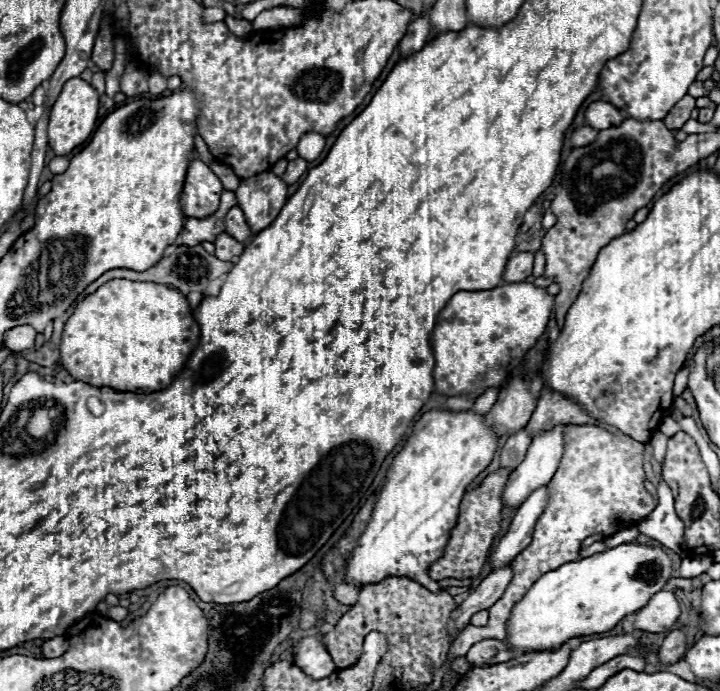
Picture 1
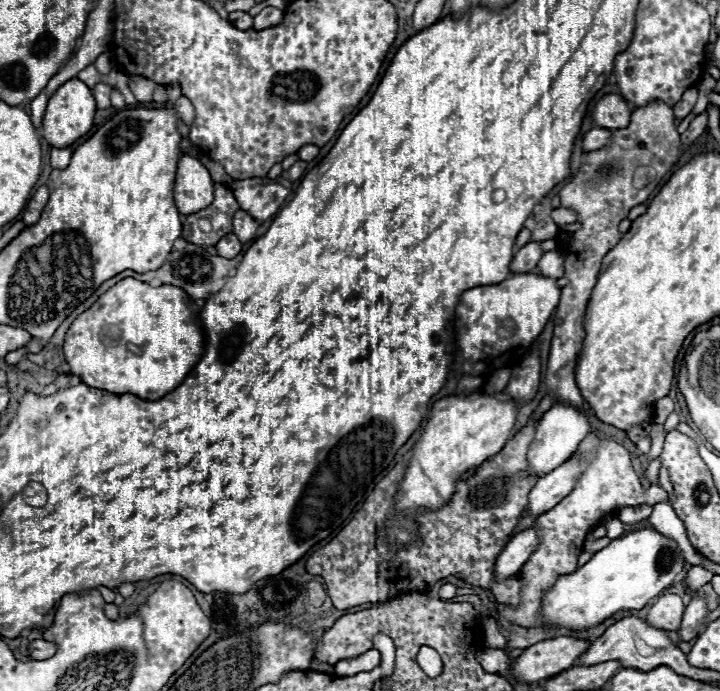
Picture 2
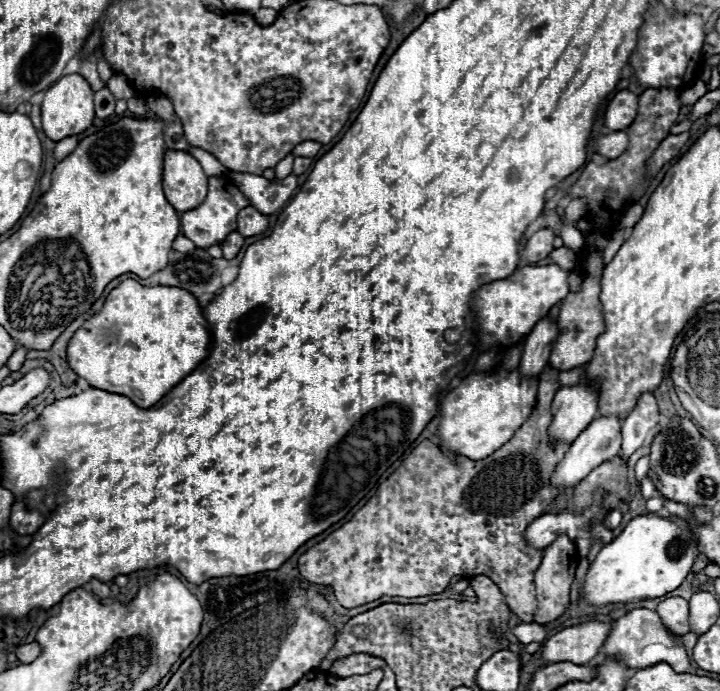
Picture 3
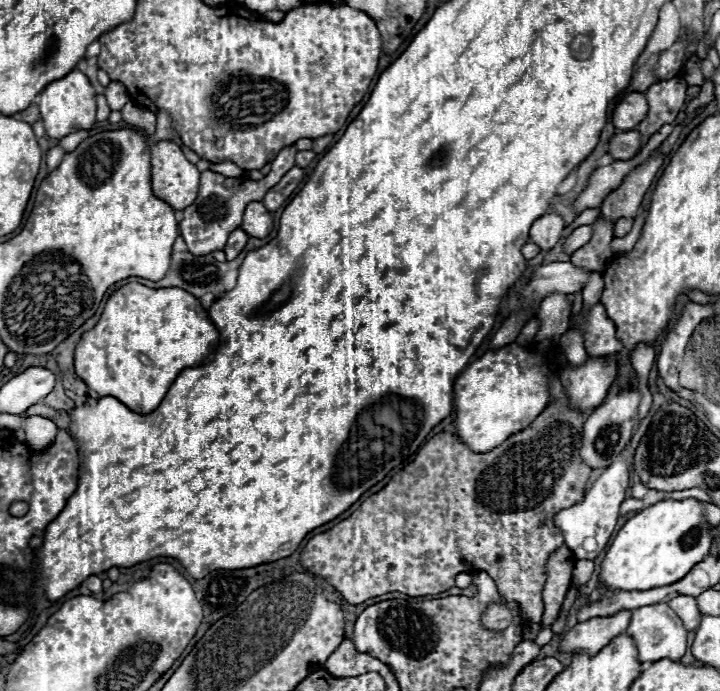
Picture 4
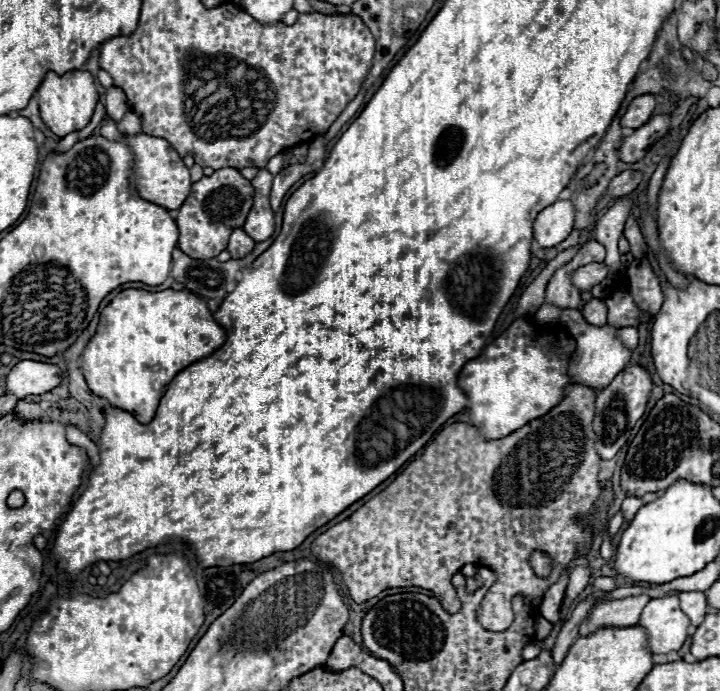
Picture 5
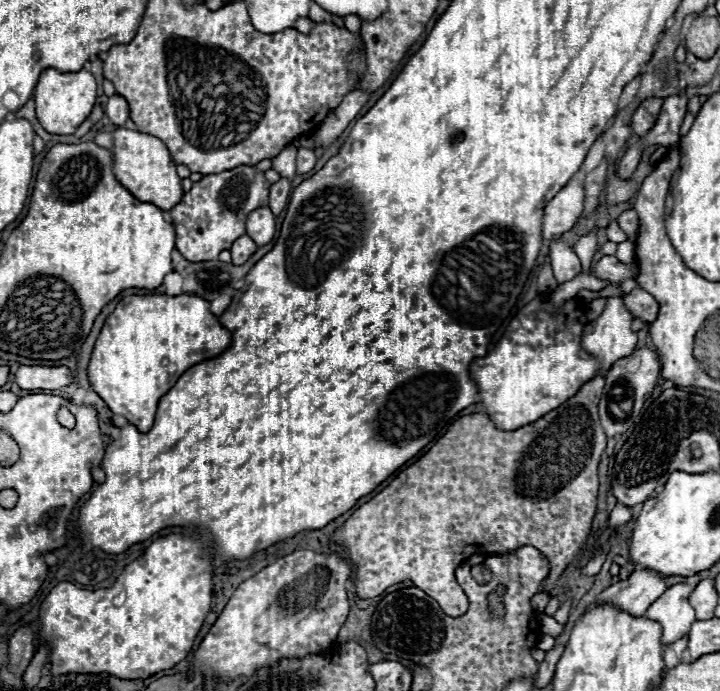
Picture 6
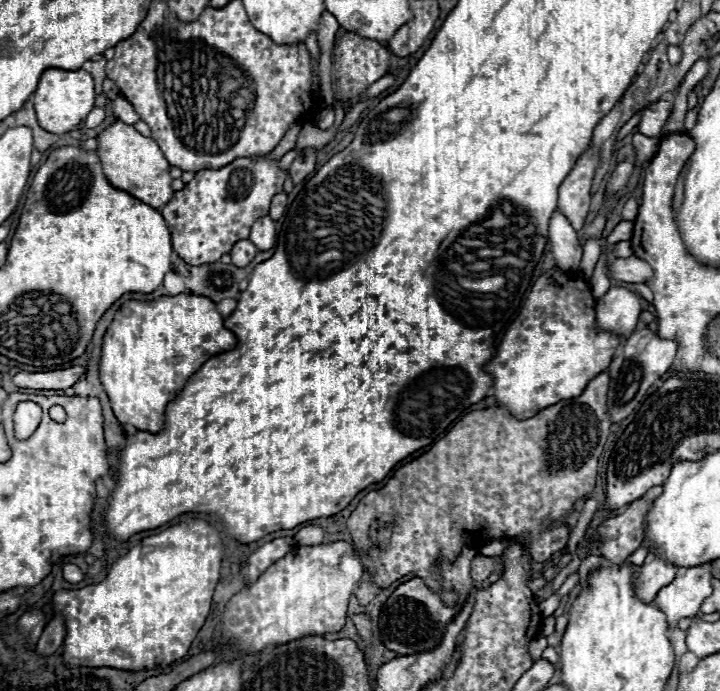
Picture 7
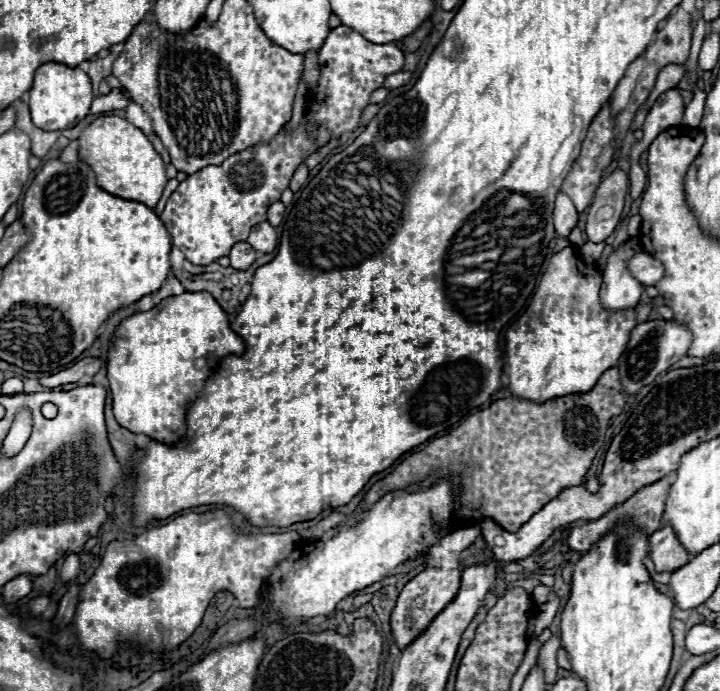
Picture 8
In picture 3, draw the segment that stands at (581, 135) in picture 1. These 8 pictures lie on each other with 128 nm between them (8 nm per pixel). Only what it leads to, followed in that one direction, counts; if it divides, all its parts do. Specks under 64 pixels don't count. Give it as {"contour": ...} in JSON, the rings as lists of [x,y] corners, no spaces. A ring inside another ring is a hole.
{"contour":[[[622,130],[596,138],[596,152],[606,156],[606,158],[620,156],[626,146],[628,146],[628,136]]]}

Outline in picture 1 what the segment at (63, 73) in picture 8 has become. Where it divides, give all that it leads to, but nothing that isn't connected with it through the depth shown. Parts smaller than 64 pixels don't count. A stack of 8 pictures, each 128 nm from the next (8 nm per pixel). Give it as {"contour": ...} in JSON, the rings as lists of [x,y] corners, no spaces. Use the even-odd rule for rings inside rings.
{"contour":[[[72,78],[64,84],[64,88],[50,112],[50,122],[48,122],[48,142],[56,156],[70,154],[76,146],[86,142],[86,138],[92,134],[96,120],[98,120],[98,104],[100,104],[98,92],[88,82],[84,82],[80,78]]]}

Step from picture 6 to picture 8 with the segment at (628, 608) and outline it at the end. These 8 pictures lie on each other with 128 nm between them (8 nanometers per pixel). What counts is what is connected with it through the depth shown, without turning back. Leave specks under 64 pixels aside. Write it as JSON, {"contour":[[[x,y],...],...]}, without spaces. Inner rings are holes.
{"contour":[[[664,526],[650,536],[650,558],[656,572],[674,572],[682,568],[690,556],[674,536],[672,528]]]}

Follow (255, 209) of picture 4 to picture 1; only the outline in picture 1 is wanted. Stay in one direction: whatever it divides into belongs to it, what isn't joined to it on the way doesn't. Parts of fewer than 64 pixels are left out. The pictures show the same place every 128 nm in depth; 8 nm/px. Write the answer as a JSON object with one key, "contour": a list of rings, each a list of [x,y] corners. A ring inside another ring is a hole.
{"contour":[[[234,206],[234,208],[226,214],[226,232],[228,232],[232,238],[240,240],[240,242],[244,242],[244,240],[250,236],[250,228],[248,228],[248,224],[246,224],[246,220],[244,220],[244,214],[242,214],[242,210],[240,210],[238,206]]]}

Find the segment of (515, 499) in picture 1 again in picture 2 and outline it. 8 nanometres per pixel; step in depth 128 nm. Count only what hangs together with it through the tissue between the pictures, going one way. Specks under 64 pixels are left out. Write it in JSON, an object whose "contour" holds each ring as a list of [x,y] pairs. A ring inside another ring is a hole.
{"contour":[[[554,404],[538,422],[536,426],[536,434],[534,440],[528,448],[528,472],[532,472],[532,476],[540,478],[546,476],[548,472],[552,472],[552,468],[558,468],[564,460],[568,460],[576,446],[582,442],[582,438],[590,432],[588,420],[584,414],[580,414],[576,408],[572,406],[564,406],[564,404]]]}

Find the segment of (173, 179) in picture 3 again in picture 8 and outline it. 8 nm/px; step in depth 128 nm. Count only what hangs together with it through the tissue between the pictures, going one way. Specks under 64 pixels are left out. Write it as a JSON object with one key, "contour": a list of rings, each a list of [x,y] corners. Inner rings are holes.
{"contour":[[[102,114],[82,130],[78,142],[80,142],[80,160],[92,166],[100,188],[104,188],[114,196],[142,202],[150,208],[158,204],[168,182],[166,166],[162,162],[162,156],[154,150],[152,142],[142,134],[142,130],[138,130],[120,116]]]}

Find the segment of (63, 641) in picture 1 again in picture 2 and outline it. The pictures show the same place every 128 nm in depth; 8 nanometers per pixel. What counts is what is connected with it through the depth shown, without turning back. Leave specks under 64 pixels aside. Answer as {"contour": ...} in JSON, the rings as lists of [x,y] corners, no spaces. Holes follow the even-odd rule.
{"contour":[[[34,640],[30,642],[30,656],[32,660],[48,660],[56,654],[56,644],[46,640]]]}

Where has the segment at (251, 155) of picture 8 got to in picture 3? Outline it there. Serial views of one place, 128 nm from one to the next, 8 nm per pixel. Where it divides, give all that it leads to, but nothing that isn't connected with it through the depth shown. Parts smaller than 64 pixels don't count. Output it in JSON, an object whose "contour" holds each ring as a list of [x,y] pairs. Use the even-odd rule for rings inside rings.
{"contour":[[[288,154],[284,160],[280,160],[280,162],[278,162],[278,166],[274,168],[274,170],[276,170],[276,178],[278,178],[278,180],[280,180],[280,178],[284,178],[284,176],[288,176],[288,174],[292,174],[293,162],[293,154]],[[210,176],[208,196],[204,204],[200,204],[190,212],[184,212],[182,216],[182,234],[190,238],[198,248],[210,248],[214,244],[220,244],[230,232],[236,230],[236,216],[246,206],[250,206],[250,202],[242,196],[242,192],[230,180],[222,176]]]}

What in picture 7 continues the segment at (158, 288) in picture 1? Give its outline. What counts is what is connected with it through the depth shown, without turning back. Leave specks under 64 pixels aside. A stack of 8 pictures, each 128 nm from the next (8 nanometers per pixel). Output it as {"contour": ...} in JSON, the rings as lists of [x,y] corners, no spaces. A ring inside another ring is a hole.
{"contour":[[[160,296],[158,300],[128,300],[116,312],[102,340],[100,356],[100,382],[110,398],[110,406],[122,424],[132,424],[142,432],[160,432],[164,426],[164,408],[180,392],[186,380],[212,356],[234,350],[236,336],[224,328],[224,318],[216,312],[216,306],[206,296]]]}

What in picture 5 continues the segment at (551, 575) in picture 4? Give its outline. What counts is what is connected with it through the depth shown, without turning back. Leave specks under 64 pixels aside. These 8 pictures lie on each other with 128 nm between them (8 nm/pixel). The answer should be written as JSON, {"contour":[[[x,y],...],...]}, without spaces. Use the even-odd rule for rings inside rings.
{"contour":[[[564,570],[560,574],[560,578],[544,592],[542,596],[542,604],[540,604],[540,614],[550,620],[550,622],[558,622],[560,620],[560,606],[564,600],[564,592],[566,592],[566,584],[568,584],[568,570]]]}

